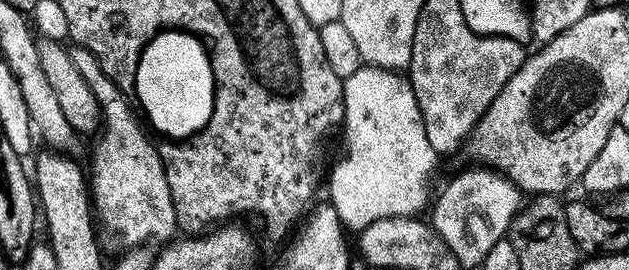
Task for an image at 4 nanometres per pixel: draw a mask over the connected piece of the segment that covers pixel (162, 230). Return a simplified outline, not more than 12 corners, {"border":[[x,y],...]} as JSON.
{"border":[[89,49],[73,60],[103,105],[91,187],[125,243],[172,240],[165,162]]}

